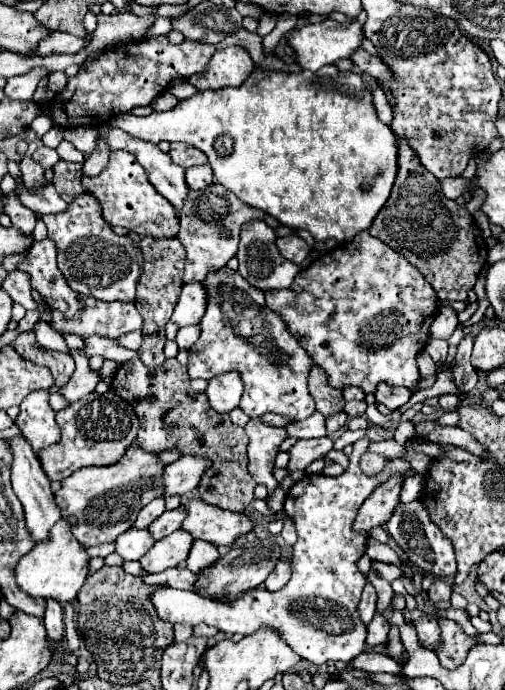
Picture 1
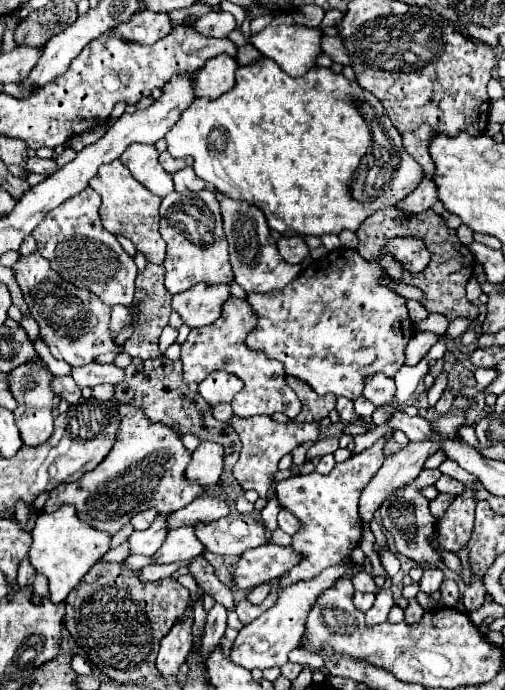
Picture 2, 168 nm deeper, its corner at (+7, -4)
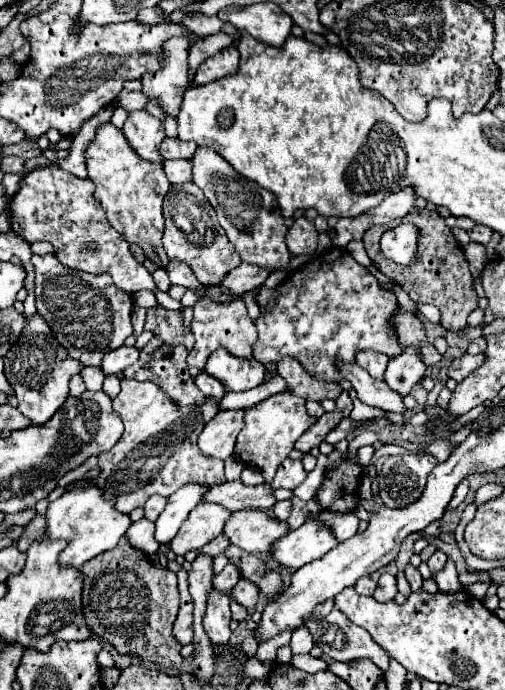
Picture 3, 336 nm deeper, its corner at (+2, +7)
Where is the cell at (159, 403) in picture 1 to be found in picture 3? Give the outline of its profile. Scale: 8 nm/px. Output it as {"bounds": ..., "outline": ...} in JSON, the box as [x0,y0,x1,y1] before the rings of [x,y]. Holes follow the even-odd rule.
{"bounds":[123,336,205,406],"outline":[[[157,336],[153,340],[149,340],[149,344],[141,350],[141,356],[137,360],[137,364],[131,364],[129,368],[123,370],[125,378],[133,378],[133,380],[151,380],[157,386],[161,386],[175,404],[181,406],[199,406],[205,402],[205,394],[199,392],[199,388],[195,386],[191,374],[187,372],[187,348],[183,344],[177,346],[169,346],[161,340],[157,340]]]}

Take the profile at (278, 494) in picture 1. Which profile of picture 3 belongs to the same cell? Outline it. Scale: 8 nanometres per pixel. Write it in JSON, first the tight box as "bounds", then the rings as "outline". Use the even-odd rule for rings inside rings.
{"bounds":[203,480,277,512],"outline":[[[241,480],[211,486],[209,492],[205,494],[203,502],[205,500],[221,504],[221,506],[229,508],[231,512],[237,512],[237,510],[269,510],[277,502],[269,484],[247,486]]]}

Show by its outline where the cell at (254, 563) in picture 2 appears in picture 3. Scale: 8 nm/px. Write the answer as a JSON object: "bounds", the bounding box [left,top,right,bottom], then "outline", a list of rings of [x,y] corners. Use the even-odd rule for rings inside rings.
{"bounds":[273,520,339,568],"outline":[[[307,520],[301,528],[289,532],[273,544],[273,558],[287,568],[301,568],[303,564],[325,556],[339,540],[333,530],[319,520]]]}

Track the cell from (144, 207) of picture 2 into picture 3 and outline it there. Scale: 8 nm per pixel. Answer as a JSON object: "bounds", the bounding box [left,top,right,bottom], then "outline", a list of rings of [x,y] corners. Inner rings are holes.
{"bounds":[85,122,171,268],"outline":[[[111,122],[99,124],[95,130],[95,138],[85,148],[85,164],[89,172],[89,180],[95,184],[95,198],[105,210],[109,224],[125,234],[129,244],[137,244],[143,248],[145,256],[157,266],[165,268],[169,258],[165,256],[161,238],[163,238],[163,212],[161,204],[171,186],[167,180],[163,166],[141,160],[137,152],[129,146],[123,132],[115,128]]]}

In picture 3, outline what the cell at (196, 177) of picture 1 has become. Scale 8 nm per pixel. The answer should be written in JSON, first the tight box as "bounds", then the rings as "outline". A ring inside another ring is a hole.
{"bounds":[163,160,191,184],"outline":[[[167,160],[163,162],[163,170],[171,184],[183,184],[191,180],[191,162],[189,160]]]}

